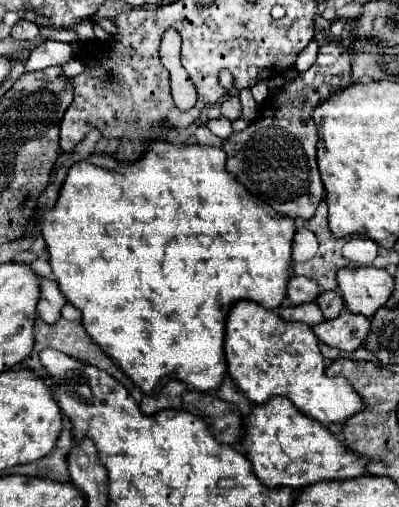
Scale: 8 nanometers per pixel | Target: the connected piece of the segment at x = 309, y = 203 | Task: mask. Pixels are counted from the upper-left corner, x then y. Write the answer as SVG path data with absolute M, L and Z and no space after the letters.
M324 42L318 60L296 78L286 80L282 88L262 104L258 118L242 132L234 132L228 140L220 140L206 126L196 128L196 142L222 148L228 154L226 168L256 198L268 202L276 212L294 220L310 220L324 196L324 186L316 166L318 132L312 122L312 108L332 90L344 88L350 78L350 54L342 44Z

